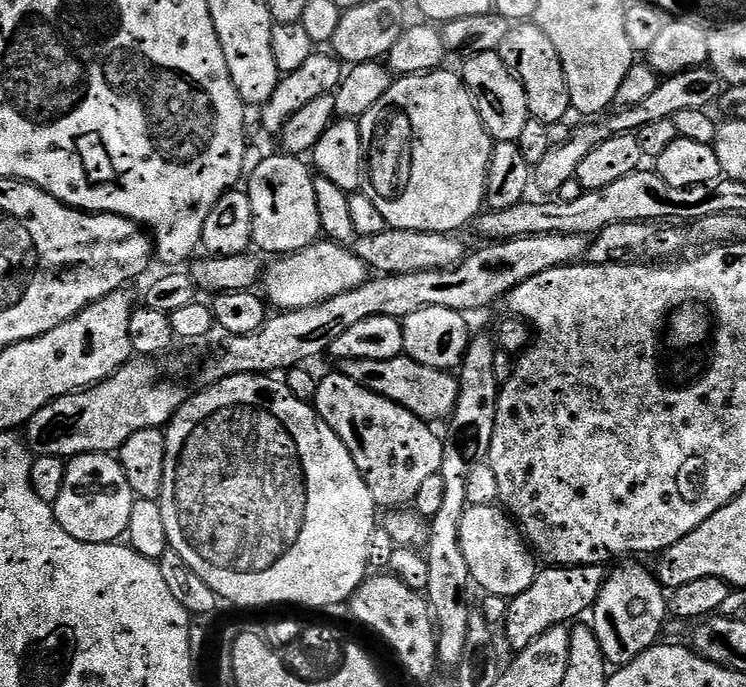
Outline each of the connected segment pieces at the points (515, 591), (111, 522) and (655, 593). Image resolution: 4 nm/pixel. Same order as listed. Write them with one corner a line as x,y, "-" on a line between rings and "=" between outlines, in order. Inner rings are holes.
470,506
462,514
460,545
470,566
475,587
485,588
487,595
511,598
522,594
538,571
538,560
525,535
499,507
=
87,452
67,461
66,479
53,504
53,512
59,525
72,538
91,544
109,544
127,533
134,500
119,459
109,453
=
635,560
623,561
622,568
612,571
605,577
602,590
590,616
592,629
595,637
598,638
602,647
604,659
613,667
624,667
633,661
638,654
642,654
646,649
650,649
661,639
661,632
666,618
668,619
668,599
667,593
659,579
652,575

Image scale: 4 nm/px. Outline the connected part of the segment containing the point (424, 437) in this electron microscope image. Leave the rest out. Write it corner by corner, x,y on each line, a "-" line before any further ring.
338,370
320,380
314,399
319,414
338,434
340,441
350,450
354,466
362,474
377,509
403,509
415,501
418,490
429,478
440,475
444,442
431,423
421,420
410,410
350,382

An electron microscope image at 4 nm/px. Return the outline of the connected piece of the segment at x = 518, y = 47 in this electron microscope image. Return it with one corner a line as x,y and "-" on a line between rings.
516,22
509,27
499,54
518,82
522,82
522,90
526,90
529,117
549,126
559,125
572,103
566,70
562,70
562,58
558,58
558,50
550,37
534,22

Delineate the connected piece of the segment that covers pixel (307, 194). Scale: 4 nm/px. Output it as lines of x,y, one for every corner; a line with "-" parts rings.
265,155
262,166
247,177
246,191
250,210
254,210
252,243
264,252
276,252
277,257
297,252
321,239
318,222
318,201
314,199
314,172
299,155

